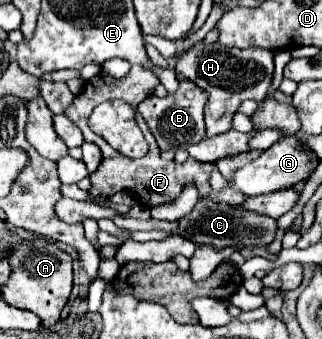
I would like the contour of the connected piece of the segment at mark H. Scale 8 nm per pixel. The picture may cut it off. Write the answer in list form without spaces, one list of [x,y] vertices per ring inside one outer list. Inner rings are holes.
[[[196,42],[190,50],[176,54],[176,78],[190,80],[198,88],[202,88],[208,94],[208,102],[204,106],[204,120],[206,120],[206,136],[214,138],[222,134],[224,130],[230,130],[230,122],[238,110],[238,106],[252,98],[260,102],[270,84],[272,84],[272,72],[274,72],[274,62],[272,62],[272,52],[262,50],[258,46],[250,46],[246,50],[240,48],[230,48],[222,46],[220,42],[206,44],[206,42]]]

